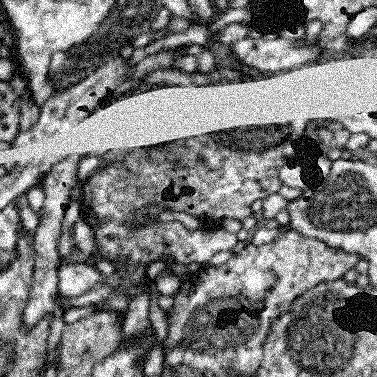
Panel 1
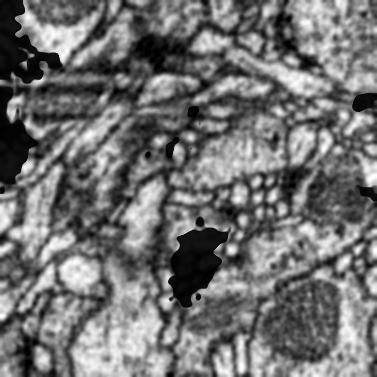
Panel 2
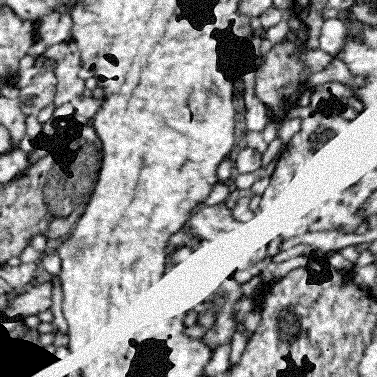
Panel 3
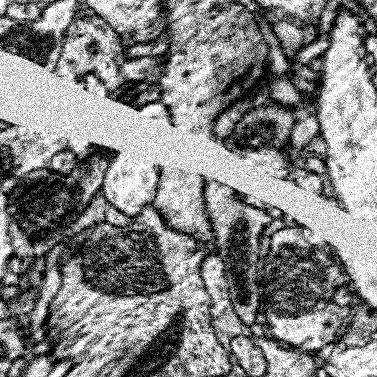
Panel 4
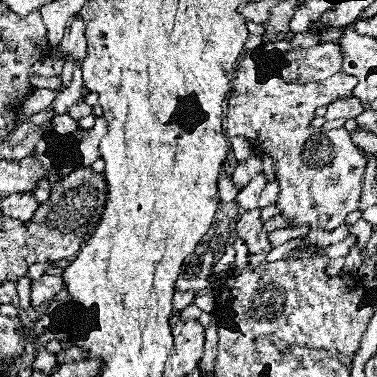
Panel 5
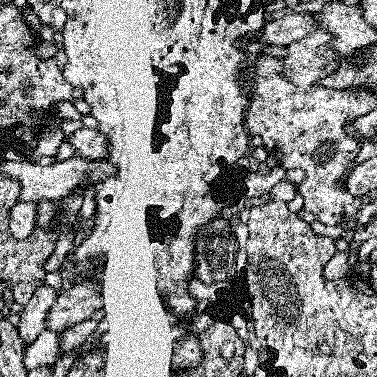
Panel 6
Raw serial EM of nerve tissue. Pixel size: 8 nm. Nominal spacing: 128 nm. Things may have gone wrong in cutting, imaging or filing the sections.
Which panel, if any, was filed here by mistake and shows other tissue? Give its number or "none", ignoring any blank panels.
4

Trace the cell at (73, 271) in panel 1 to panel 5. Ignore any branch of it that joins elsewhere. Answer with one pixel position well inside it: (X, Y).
(43, 289)

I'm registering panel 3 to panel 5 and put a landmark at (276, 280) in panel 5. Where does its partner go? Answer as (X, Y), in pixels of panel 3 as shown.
(290, 282)

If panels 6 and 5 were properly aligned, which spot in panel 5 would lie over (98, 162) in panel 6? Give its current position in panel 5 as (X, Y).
(111, 161)

